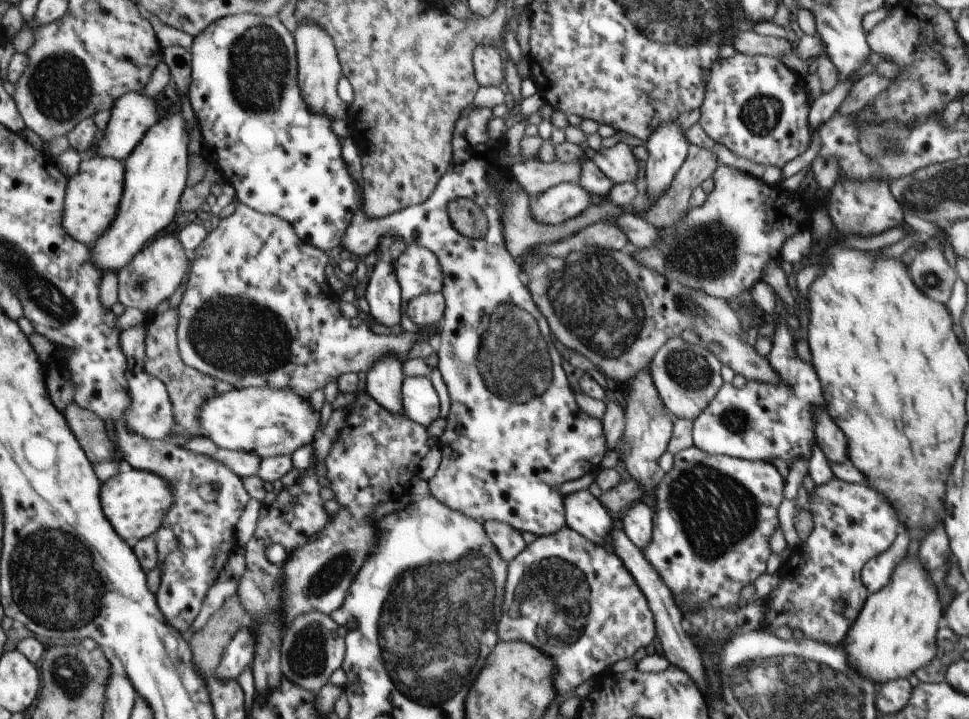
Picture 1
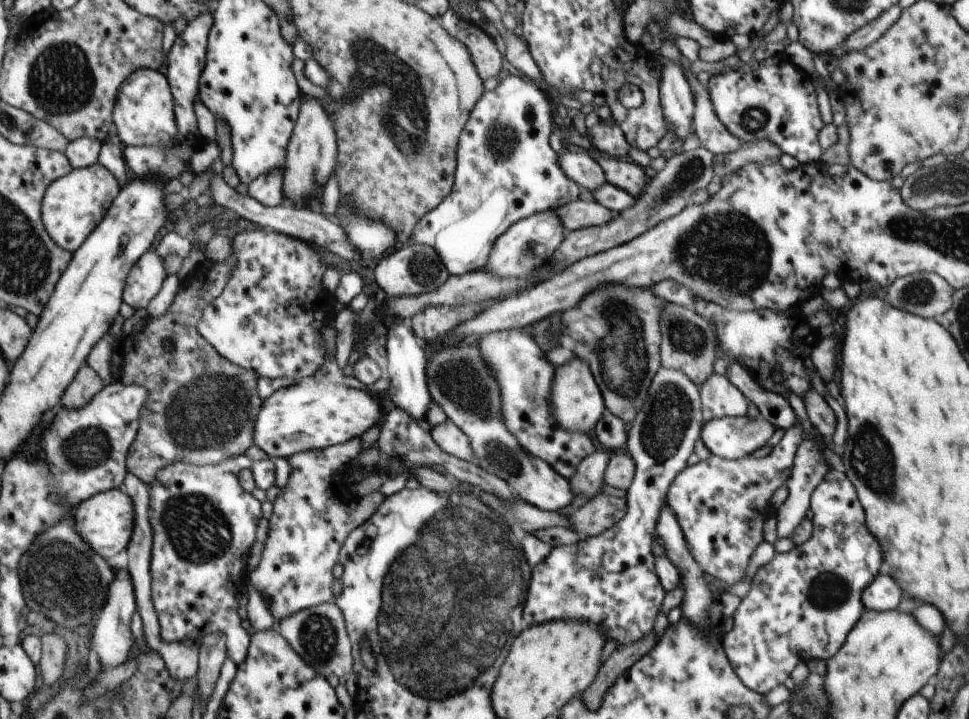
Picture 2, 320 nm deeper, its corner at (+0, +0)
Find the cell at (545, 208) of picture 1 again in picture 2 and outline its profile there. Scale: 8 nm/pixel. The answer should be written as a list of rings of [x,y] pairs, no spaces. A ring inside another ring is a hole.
[[[546,210],[512,224],[505,234],[496,240],[486,262],[485,272],[496,278],[522,278],[532,270],[544,266],[565,240],[562,222],[554,210]]]

